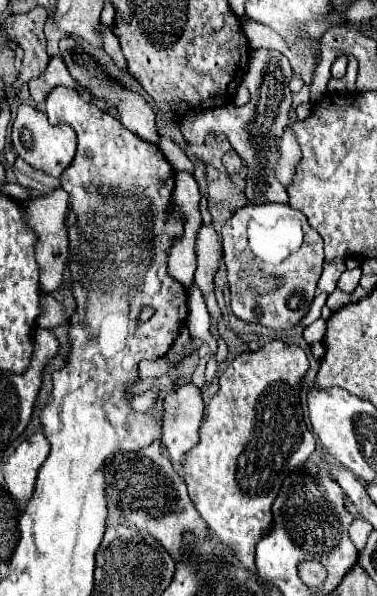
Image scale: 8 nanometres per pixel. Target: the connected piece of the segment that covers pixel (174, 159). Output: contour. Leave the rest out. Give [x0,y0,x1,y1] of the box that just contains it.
[159,138,193,172]

